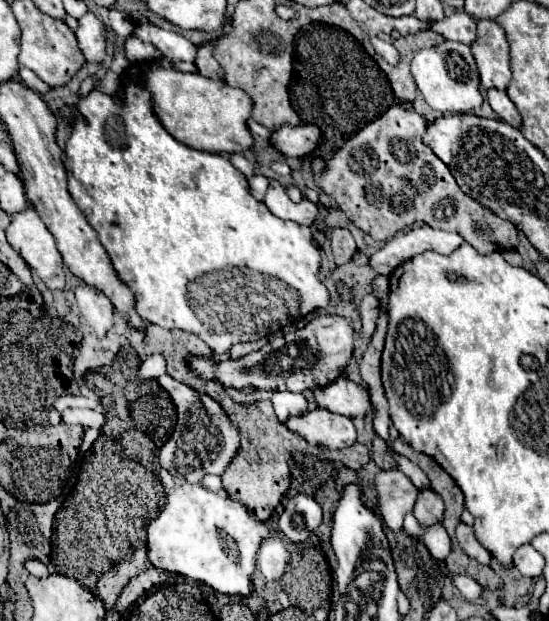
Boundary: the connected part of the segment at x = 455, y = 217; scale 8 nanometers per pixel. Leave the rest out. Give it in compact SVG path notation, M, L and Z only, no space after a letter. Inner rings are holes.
M400 105L390 107L380 119L350 137L330 159L312 159L316 185L374 241L390 241L400 229L410 227L414 221L424 221L434 229L462 235L482 255L516 249L516 227L460 191L450 169L422 143L426 127L426 119L416 111ZM476 223L490 231L476 229Z

